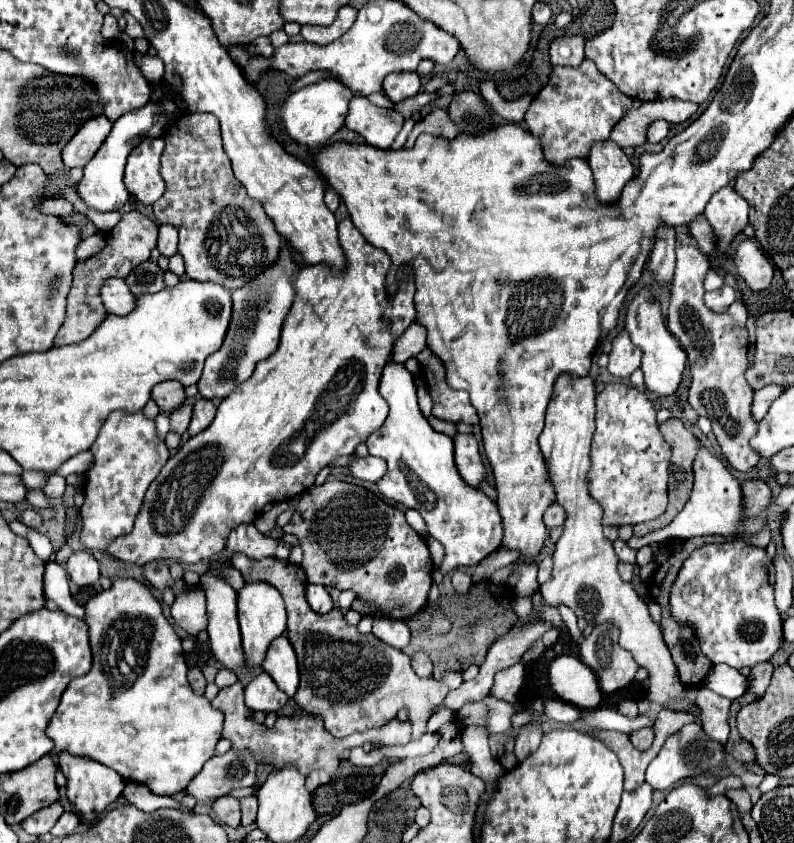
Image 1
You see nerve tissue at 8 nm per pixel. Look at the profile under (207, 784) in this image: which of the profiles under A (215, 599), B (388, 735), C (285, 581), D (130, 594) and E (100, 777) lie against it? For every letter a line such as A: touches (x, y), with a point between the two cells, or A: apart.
A: apart
B: touches (248, 753)
C: apart
D: touches (196, 774)
E: apart

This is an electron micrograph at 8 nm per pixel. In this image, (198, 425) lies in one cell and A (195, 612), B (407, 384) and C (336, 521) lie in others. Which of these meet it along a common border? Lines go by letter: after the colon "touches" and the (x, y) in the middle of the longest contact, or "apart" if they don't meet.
A: apart
B: apart
C: apart

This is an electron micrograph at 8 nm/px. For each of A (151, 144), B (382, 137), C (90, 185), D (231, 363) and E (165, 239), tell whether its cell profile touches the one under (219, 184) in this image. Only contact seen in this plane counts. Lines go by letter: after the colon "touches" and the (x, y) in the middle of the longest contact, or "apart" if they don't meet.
A: touches (160, 172)
B: apart
C: touches (170, 122)
D: touches (262, 270)
E: touches (175, 230)

